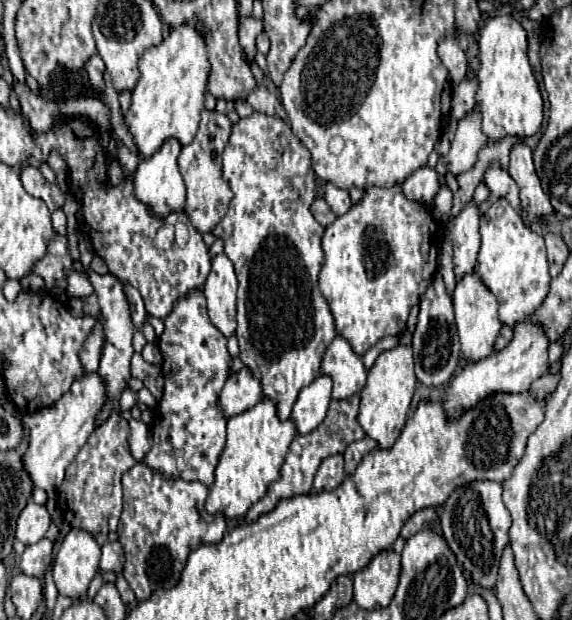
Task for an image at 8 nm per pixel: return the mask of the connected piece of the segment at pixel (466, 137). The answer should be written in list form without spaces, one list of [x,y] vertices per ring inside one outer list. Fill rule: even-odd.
[[[469,111],[457,125],[455,139],[451,141],[451,149],[447,155],[443,155],[437,163],[437,171],[445,177],[445,173],[459,175],[463,171],[473,169],[477,163],[479,151],[489,143],[487,135],[481,131],[479,123],[479,111]]]

